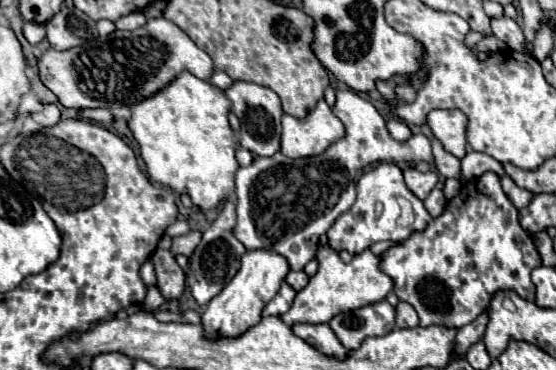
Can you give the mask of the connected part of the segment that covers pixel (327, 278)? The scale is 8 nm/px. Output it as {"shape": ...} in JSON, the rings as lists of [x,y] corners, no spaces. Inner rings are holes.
{"shape":[[[323,245],[317,251],[317,261],[317,273],[309,279],[309,285],[295,295],[291,309],[281,315],[281,321],[289,327],[293,327],[295,323],[329,323],[337,313],[353,311],[367,303],[381,301],[393,289],[391,279],[379,271],[379,257],[371,251],[355,255],[351,263],[343,263],[337,251],[333,251],[329,245]]]}

